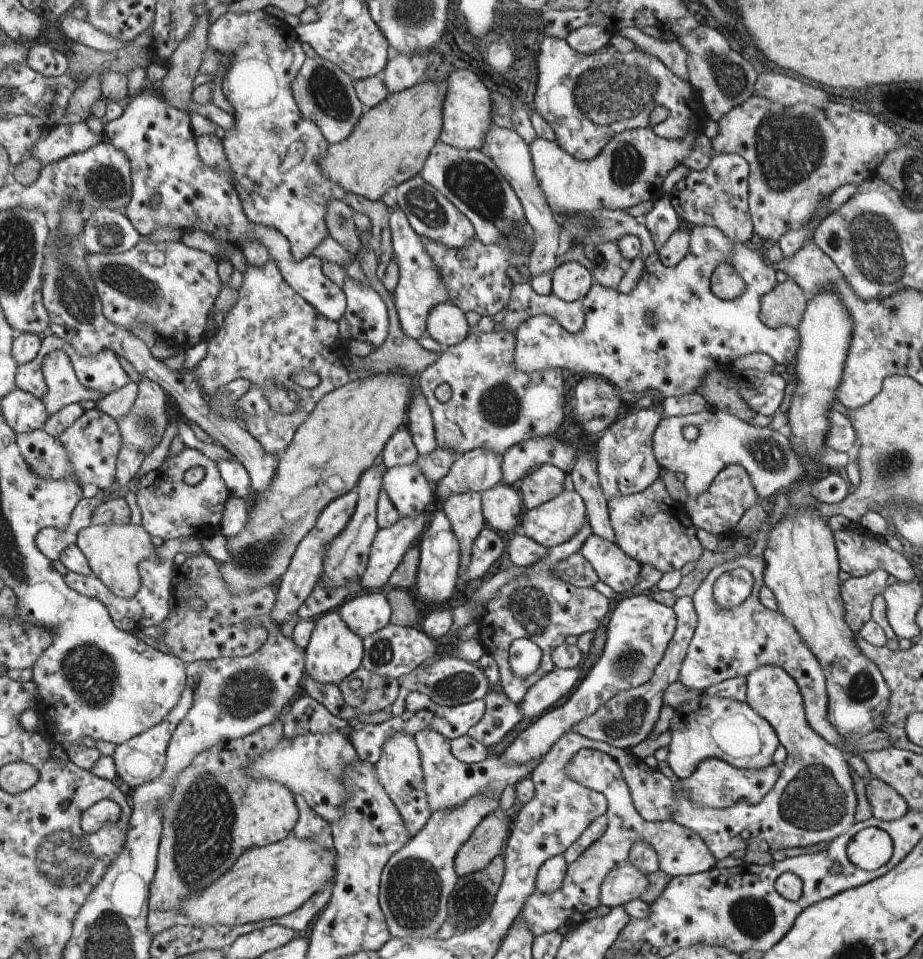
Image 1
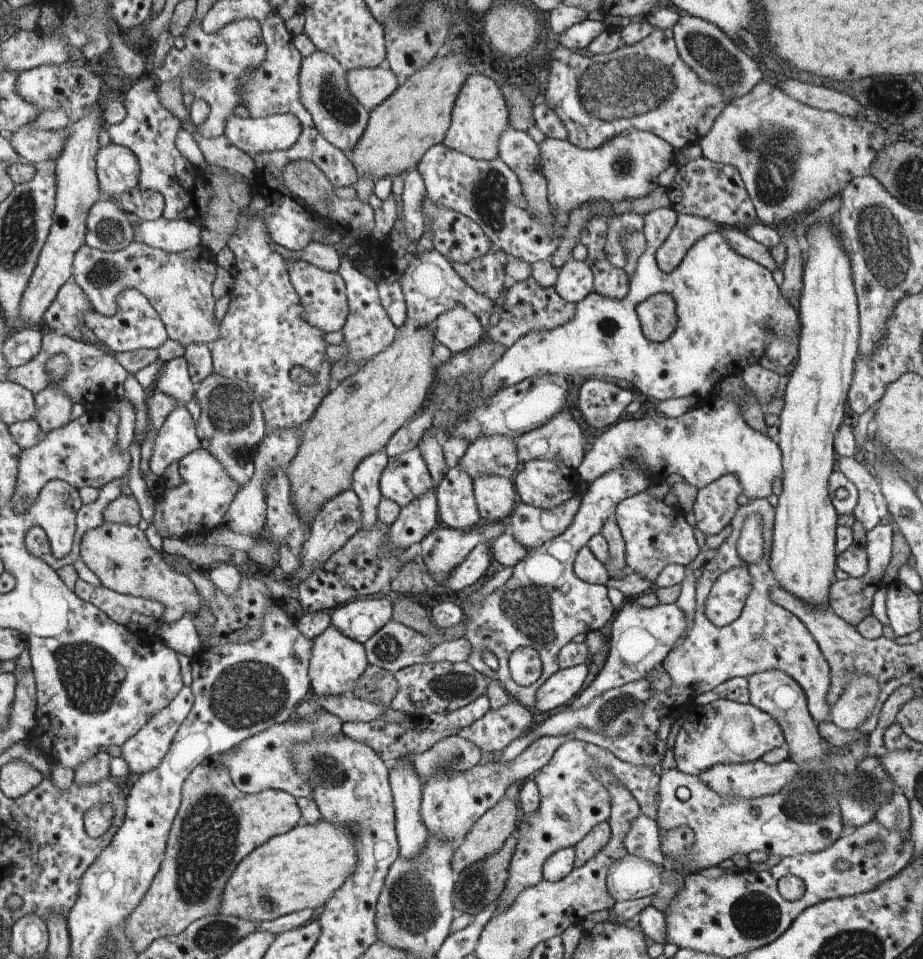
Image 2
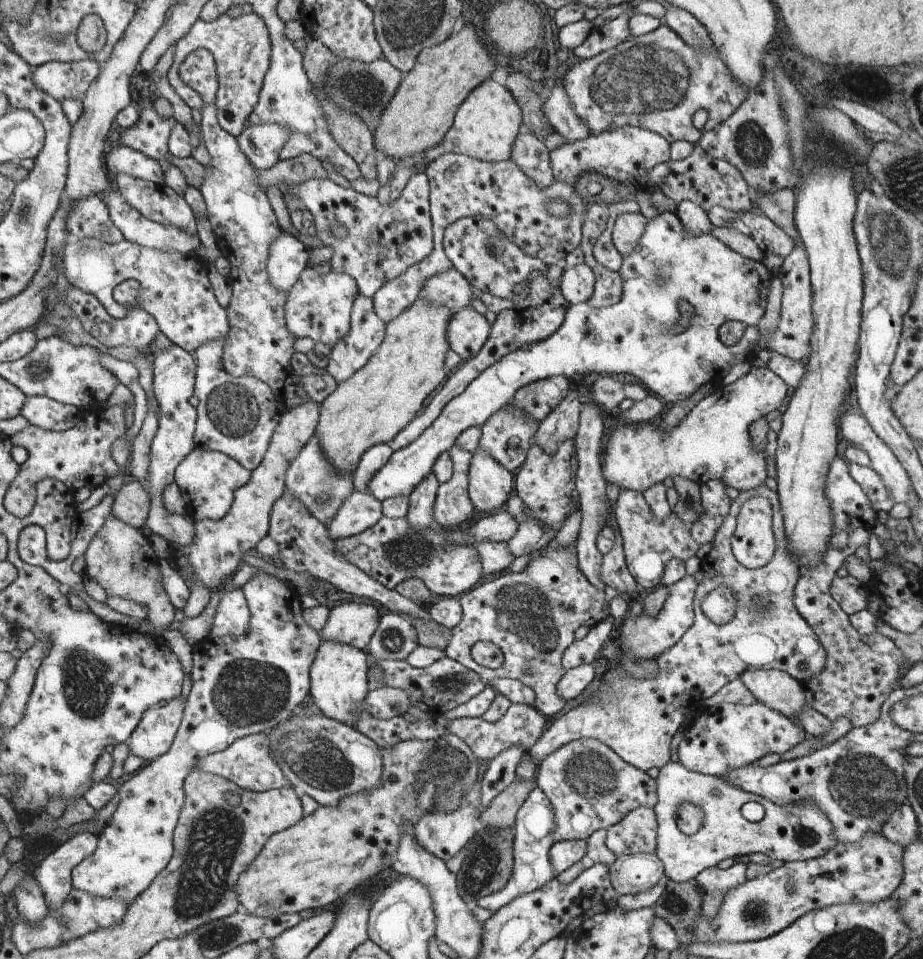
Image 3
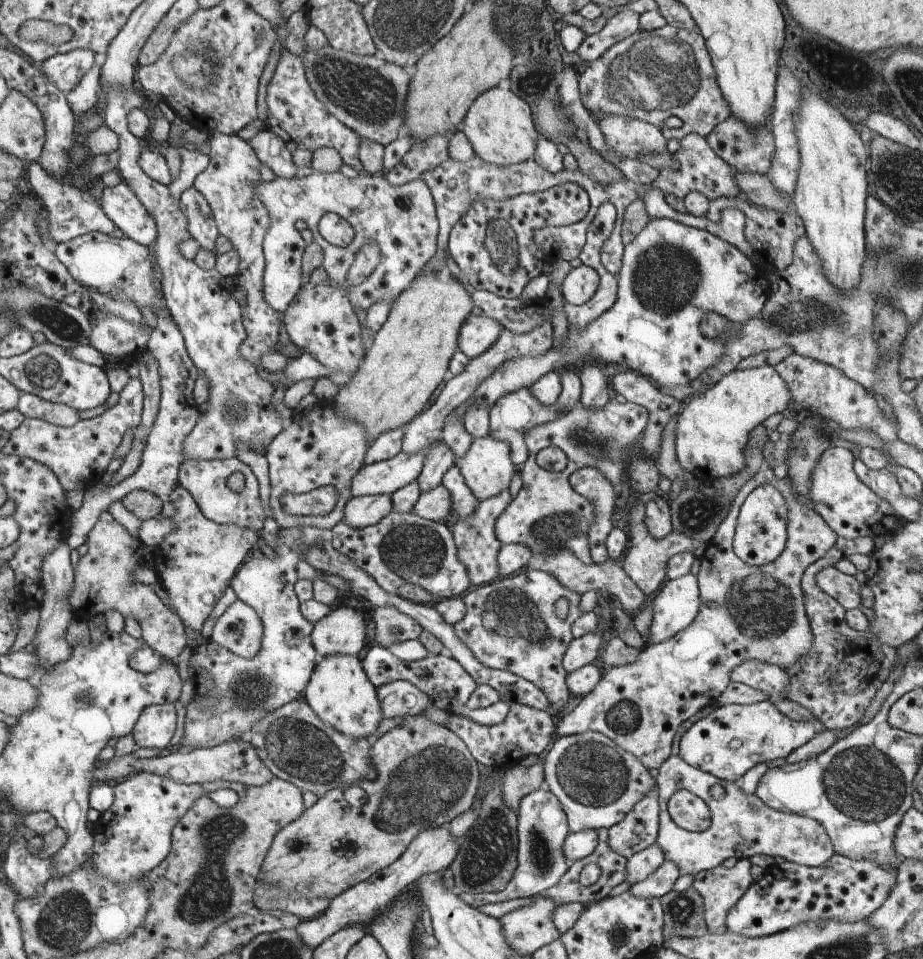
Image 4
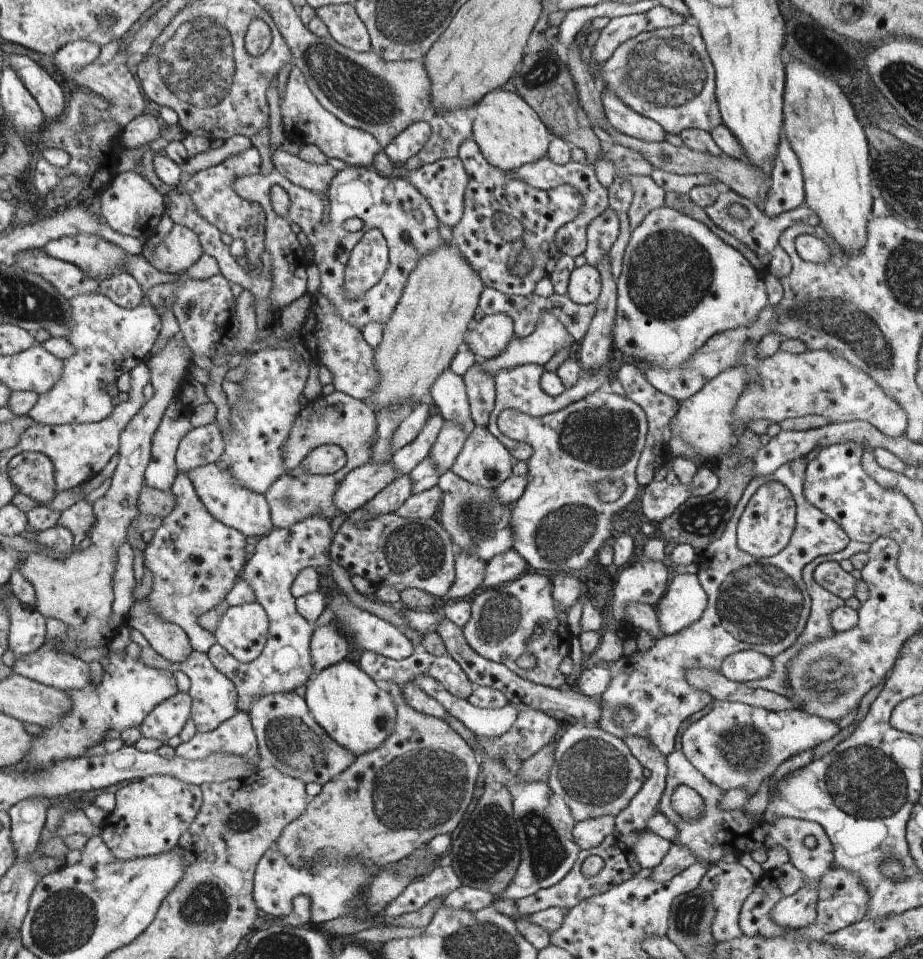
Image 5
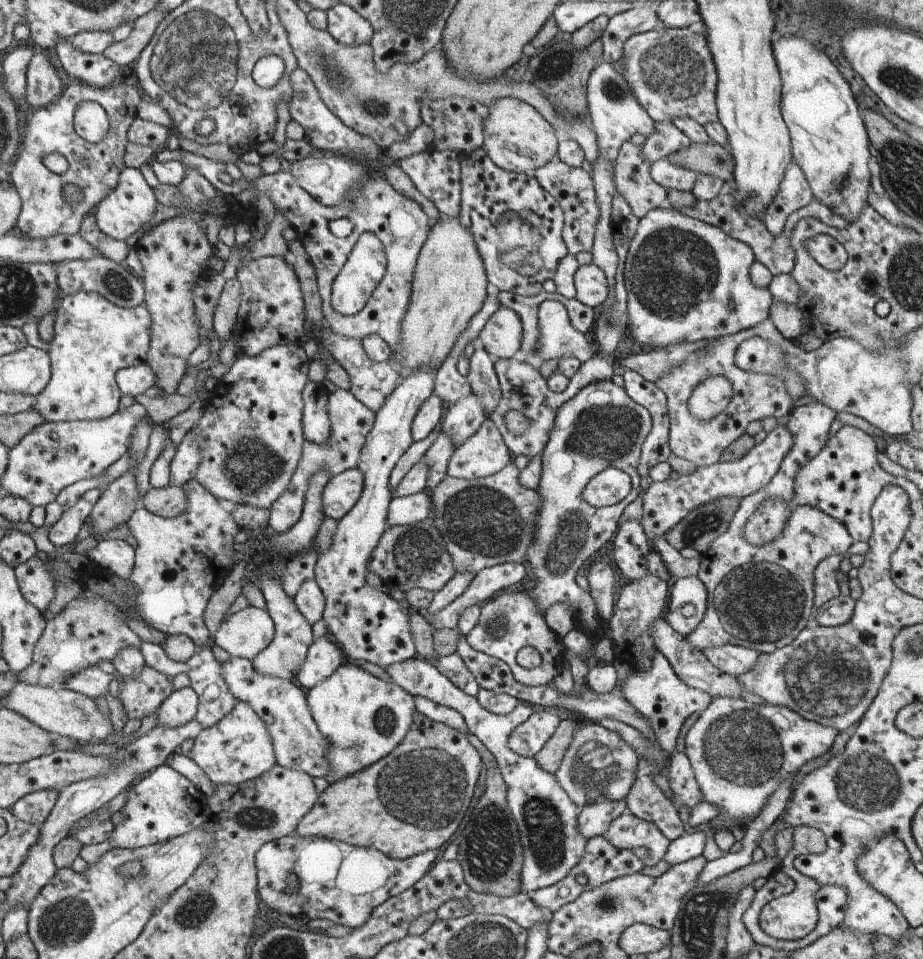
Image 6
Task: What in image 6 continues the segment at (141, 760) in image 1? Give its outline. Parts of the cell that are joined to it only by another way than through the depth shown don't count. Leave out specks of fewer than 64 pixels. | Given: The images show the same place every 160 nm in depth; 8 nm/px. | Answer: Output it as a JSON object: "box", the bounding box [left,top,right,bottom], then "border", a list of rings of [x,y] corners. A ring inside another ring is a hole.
{"box":[157,686,198,729],"border":[[[191,686],[175,690],[157,710],[157,726],[177,729],[188,724],[196,716],[198,703]]]}

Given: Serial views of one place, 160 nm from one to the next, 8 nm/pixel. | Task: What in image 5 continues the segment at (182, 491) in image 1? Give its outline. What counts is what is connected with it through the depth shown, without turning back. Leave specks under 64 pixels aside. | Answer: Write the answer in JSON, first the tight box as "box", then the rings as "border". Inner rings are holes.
{"box":[186,461,273,539],"border":[[[221,461],[196,467],[186,472],[186,475],[193,482],[201,501],[205,503],[205,509],[226,526],[257,539],[266,536],[273,529],[271,508],[265,495],[243,487]]]}

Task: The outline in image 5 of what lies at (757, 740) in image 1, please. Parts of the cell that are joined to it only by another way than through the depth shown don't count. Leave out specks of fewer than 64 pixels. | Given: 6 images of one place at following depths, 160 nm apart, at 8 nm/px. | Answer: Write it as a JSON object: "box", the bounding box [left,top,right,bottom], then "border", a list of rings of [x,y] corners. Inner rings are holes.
{"box":[680,699,839,796],"border":[[[715,699],[709,711],[682,733],[680,737],[681,751],[694,767],[697,767],[710,782],[719,786],[723,791],[746,789],[753,796],[762,781],[766,780],[768,776],[773,776],[779,764],[799,752],[814,749],[821,742],[830,740],[839,730],[839,726],[834,721],[810,714],[803,709],[769,711],[746,703]],[[738,726],[752,728],[762,735],[766,743],[766,760],[764,760],[764,764],[760,764],[754,770],[736,770],[726,760],[726,757],[723,757],[721,737]]]}

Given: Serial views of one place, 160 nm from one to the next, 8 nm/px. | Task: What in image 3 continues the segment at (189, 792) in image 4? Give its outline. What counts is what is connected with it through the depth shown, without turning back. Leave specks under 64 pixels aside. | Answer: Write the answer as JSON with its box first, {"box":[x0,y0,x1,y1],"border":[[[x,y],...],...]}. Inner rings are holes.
{"box":[73,570,321,904],"border":[[[262,570],[242,587],[248,599],[252,620],[249,622],[248,636],[238,638],[240,646],[224,644],[208,636],[192,646],[193,684],[186,697],[183,719],[178,727],[172,746],[162,756],[155,758],[140,772],[124,782],[117,790],[120,803],[109,818],[109,826],[97,836],[97,847],[80,864],[73,868],[74,889],[105,899],[122,899],[130,904],[156,880],[158,874],[169,865],[173,858],[173,832],[178,822],[180,810],[185,804],[185,778],[196,764],[209,754],[228,748],[234,741],[254,733],[267,733],[273,727],[286,721],[298,704],[308,700],[310,690],[310,664],[316,658],[321,646],[321,635],[310,628],[304,620],[297,588],[267,574]]]}

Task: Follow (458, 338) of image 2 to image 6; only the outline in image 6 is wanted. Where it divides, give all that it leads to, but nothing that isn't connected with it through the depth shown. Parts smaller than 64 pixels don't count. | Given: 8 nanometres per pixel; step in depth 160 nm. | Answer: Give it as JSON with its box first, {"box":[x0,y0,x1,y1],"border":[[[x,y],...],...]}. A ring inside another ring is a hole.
{"box":[478,306,524,360],"border":[[[500,306],[486,321],[478,338],[486,352],[497,360],[512,359],[521,348],[523,336],[524,327],[517,311]]]}

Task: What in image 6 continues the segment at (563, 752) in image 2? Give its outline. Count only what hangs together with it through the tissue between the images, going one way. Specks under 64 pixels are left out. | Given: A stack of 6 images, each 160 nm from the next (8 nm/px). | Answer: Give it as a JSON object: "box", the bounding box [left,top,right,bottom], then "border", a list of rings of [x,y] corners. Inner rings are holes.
{"box":[554,722,640,808],"border":[[[581,722],[562,759],[561,768],[554,775],[569,797],[576,800],[577,805],[582,808],[603,800],[626,803],[630,790],[637,782],[640,768],[637,752],[621,735],[603,727],[600,722]]]}

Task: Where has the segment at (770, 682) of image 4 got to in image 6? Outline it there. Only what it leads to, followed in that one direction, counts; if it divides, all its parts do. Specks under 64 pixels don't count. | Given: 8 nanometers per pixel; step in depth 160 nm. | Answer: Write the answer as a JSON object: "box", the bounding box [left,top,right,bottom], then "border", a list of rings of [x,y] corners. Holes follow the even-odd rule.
{"box":[702,645,759,677],"border":[[[740,645],[710,647],[702,652],[716,668],[735,677],[746,674],[759,661],[757,650]]]}

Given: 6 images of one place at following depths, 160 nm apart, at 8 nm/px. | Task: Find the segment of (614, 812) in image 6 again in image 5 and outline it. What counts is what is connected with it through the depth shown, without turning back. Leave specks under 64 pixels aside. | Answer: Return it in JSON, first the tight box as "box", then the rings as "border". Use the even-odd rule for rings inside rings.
{"box":[573,815,615,850],"border":[[[606,815],[604,818],[586,819],[586,822],[576,822],[573,837],[580,850],[588,850],[600,845],[606,837],[613,834],[615,828],[615,818],[611,815]]]}

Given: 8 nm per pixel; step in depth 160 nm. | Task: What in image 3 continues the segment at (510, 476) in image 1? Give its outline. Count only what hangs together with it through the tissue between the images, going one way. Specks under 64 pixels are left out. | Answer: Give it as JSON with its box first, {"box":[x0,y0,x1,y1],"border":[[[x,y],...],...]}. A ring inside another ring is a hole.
{"box":[532,391,581,457],"border":[[[570,391],[565,400],[544,421],[538,423],[532,444],[546,450],[546,457],[550,452],[556,452],[560,443],[575,438],[579,427],[580,411],[581,403],[576,393]]]}

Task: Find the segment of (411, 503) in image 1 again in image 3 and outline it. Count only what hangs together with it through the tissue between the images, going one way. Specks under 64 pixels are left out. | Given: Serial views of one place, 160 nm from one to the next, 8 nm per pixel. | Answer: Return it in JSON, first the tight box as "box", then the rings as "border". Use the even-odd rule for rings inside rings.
{"box":[369,213,773,501],"border":[[[658,213],[648,220],[641,244],[627,257],[624,257],[623,293],[620,302],[594,308],[587,302],[569,305],[561,327],[548,338],[521,346],[503,356],[497,363],[489,366],[477,376],[462,394],[455,396],[438,415],[438,418],[408,446],[394,451],[392,460],[380,469],[369,483],[372,496],[379,501],[394,497],[408,497],[433,470],[434,463],[442,453],[448,452],[457,438],[470,427],[481,427],[497,410],[510,404],[518,389],[548,377],[558,375],[570,378],[576,374],[598,374],[618,376],[630,374],[650,390],[658,394],[668,406],[690,399],[690,396],[706,383],[719,383],[734,364],[742,364],[756,356],[750,342],[738,342],[725,346],[718,337],[718,328],[727,320],[739,320],[750,326],[757,325],[767,307],[769,288],[773,273],[768,271],[762,261],[755,261],[738,254],[727,244],[720,242],[711,232],[694,236],[686,232],[676,213]],[[678,300],[686,300],[698,309],[691,325],[681,334],[670,332],[680,320]]]}

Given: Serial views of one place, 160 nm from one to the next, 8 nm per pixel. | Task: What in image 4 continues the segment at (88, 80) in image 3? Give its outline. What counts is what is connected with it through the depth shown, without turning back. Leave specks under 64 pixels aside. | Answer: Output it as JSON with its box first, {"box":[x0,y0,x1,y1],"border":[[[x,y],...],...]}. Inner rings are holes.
{"box":[42,49,95,93],"border":[[[75,49],[65,54],[56,54],[44,62],[42,70],[58,90],[68,93],[94,66],[95,53],[87,49]]]}

